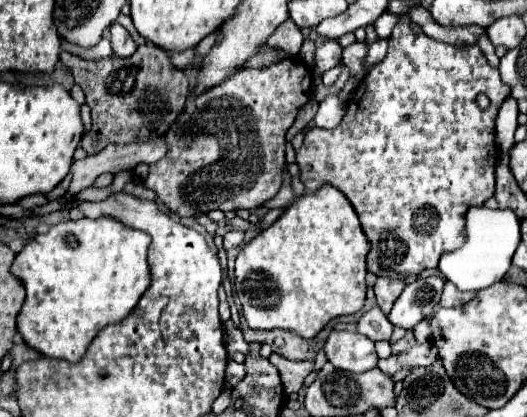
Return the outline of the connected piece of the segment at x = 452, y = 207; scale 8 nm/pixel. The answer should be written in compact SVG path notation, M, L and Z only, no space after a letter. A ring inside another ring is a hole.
M402 16L402 22L396 24L396 28L392 30L392 36L388 40L388 52L384 56L382 62L374 64L370 68L370 72L366 74L366 78L360 82L358 90L354 92L354 98L348 102L348 110L346 116L342 120L342 124L334 130L324 130L324 128L312 128L306 138L304 138L304 146L296 152L296 160L300 166L300 180L306 186L306 192L316 192L320 186L330 184L334 188L338 188L348 202L354 206L364 232L368 234L368 240L372 244L372 250L368 254L368 270L376 276L386 276L386 278L400 278L406 280L410 276L420 274L426 268L436 268L438 266L438 258L442 256L442 252L454 250L458 246L462 246L466 232L464 232L464 214L468 208L472 206L482 206L492 194L494 194L494 168L496 168L496 160L498 160L498 146L496 146L496 134L494 134L494 120L498 114L500 104L510 96L510 88L500 80L500 74L496 68L488 66L484 54L480 52L478 46L450 46L444 42L438 42L430 36L426 36L422 30L412 30L412 22L408 16ZM478 94L486 94L490 98L490 106L488 108L478 108L476 104L476 96Z

